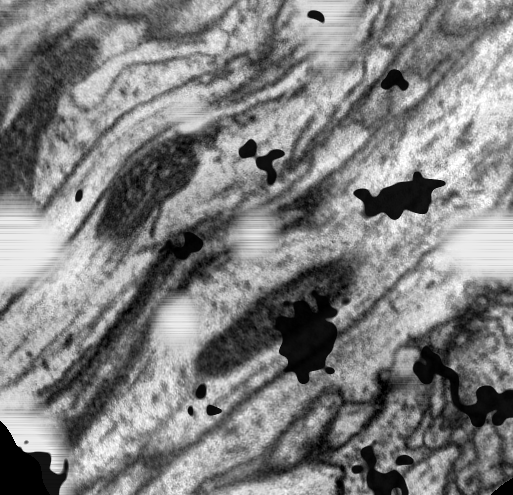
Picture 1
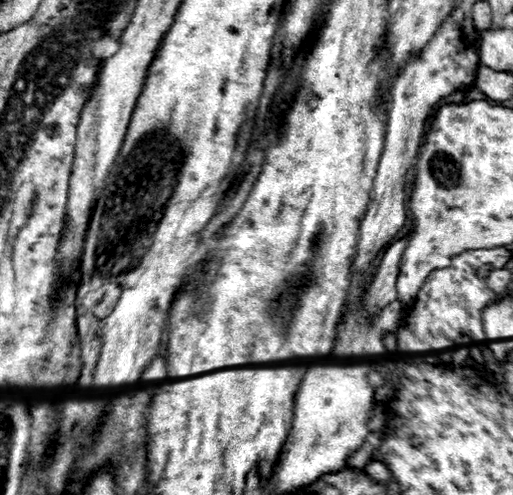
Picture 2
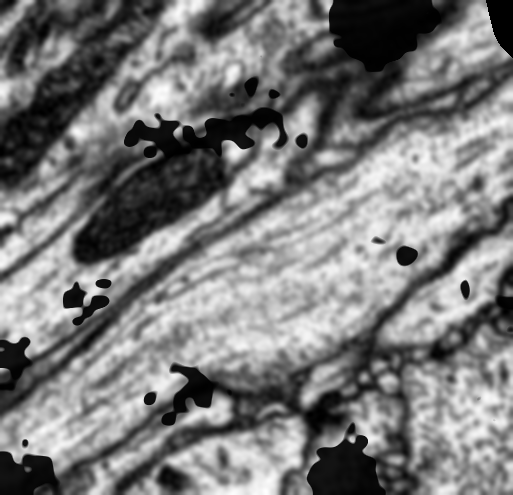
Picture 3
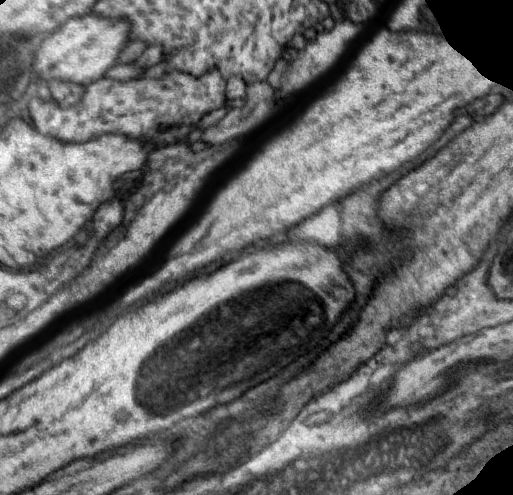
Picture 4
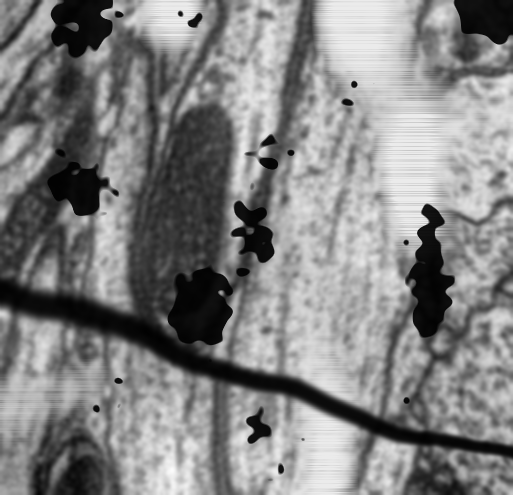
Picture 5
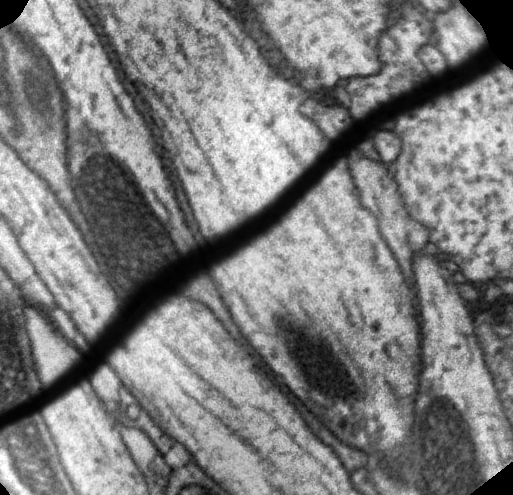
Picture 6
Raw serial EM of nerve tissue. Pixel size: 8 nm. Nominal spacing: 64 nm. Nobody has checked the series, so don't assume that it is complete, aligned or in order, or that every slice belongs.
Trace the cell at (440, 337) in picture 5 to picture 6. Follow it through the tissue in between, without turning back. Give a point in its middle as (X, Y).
(388, 144)

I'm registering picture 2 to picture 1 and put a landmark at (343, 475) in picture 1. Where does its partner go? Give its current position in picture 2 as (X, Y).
(452, 265)

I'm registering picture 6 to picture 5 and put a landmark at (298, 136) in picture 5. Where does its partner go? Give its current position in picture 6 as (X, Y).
(172, 124)

